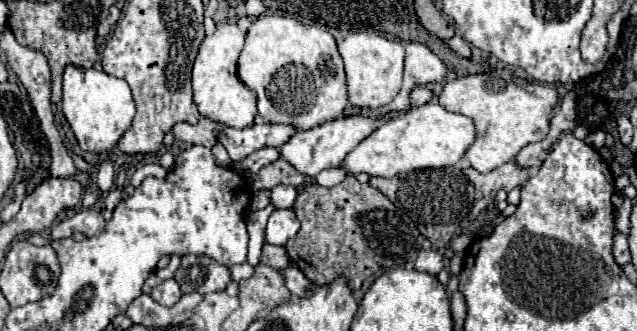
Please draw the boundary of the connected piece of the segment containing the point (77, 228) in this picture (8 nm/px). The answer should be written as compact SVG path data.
M89 208L89 210L79 210L75 216L65 218L55 226L51 232L51 240L61 240L73 236L73 232L81 232L85 236L95 236L105 228L105 218L99 210Z

